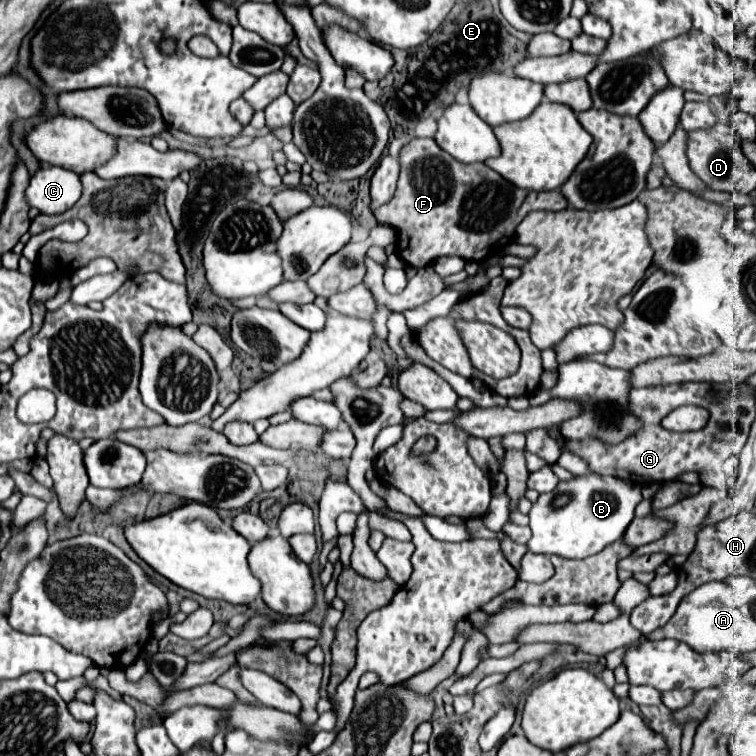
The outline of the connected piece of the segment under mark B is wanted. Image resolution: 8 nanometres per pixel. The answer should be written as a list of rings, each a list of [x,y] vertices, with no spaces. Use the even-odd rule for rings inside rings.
[[[575,476],[561,480],[549,494],[541,494],[529,512],[529,526],[533,538],[527,548],[539,554],[557,554],[563,558],[589,558],[599,554],[605,546],[623,538],[633,510],[641,502],[641,492],[629,480],[615,476]]]

